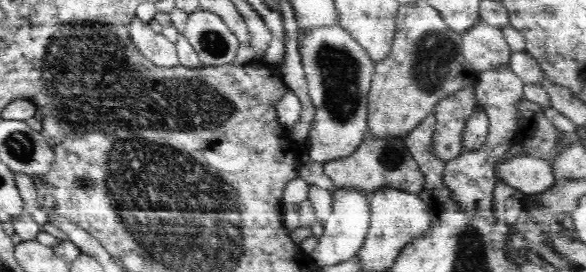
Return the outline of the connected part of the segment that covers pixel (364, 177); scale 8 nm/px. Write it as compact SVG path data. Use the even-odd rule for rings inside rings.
M371 137L371 139L363 140L355 153L351 153L349 157L329 161L323 164L323 167L325 175L330 177L337 189L353 187L366 195L385 187L393 187L419 195L425 184L425 177L419 164L407 150L404 140L399 137L393 137L393 139Z

